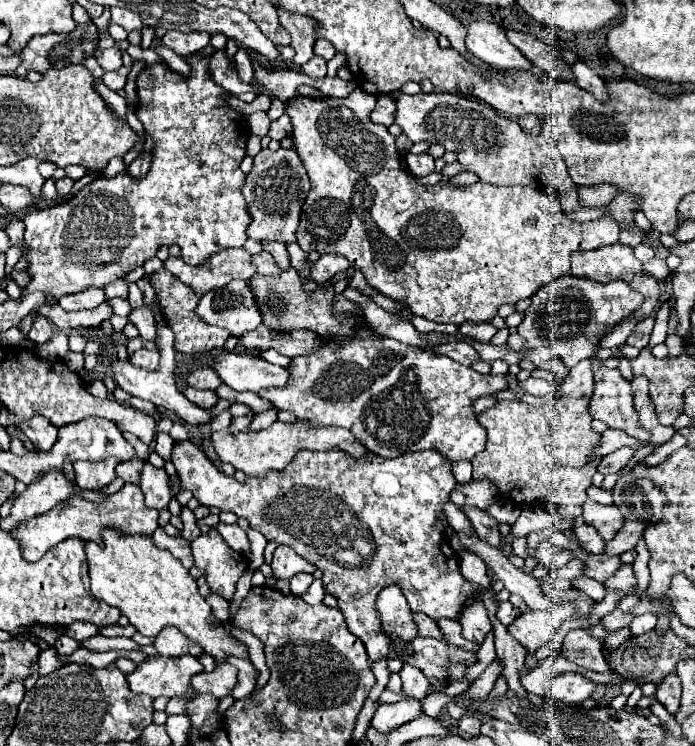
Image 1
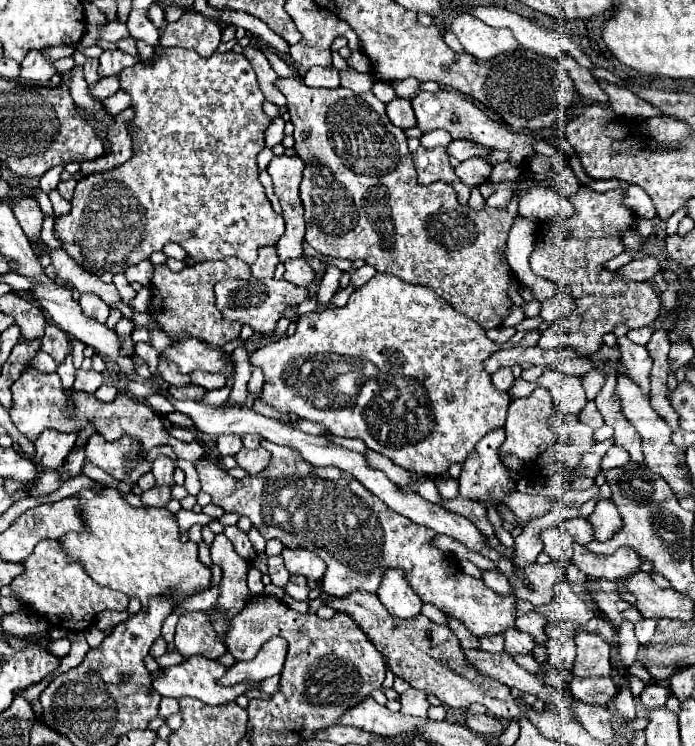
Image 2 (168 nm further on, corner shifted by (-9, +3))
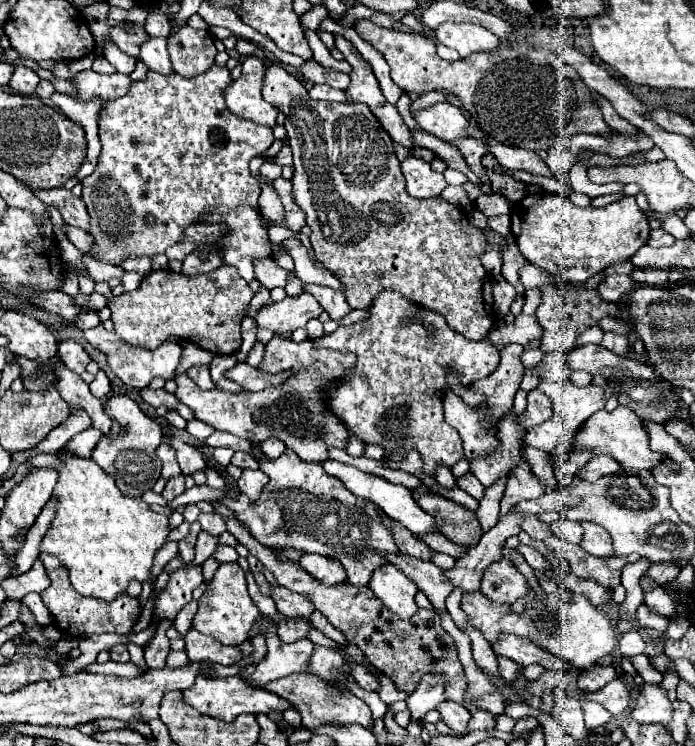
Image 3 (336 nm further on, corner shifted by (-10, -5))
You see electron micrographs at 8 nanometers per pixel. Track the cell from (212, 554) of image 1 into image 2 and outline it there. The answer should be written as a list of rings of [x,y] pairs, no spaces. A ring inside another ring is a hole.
[[[217,534],[215,542],[211,544],[211,560],[221,568],[223,578],[219,584],[219,598],[205,614],[209,620],[213,620],[213,614],[221,612],[225,614],[225,620],[231,620],[245,608],[247,600],[251,600],[251,592],[247,588],[249,562],[233,550],[233,544],[223,534]]]

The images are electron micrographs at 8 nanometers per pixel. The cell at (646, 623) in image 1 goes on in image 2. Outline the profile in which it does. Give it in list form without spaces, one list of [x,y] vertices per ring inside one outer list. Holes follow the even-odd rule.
[[[647,618],[635,624],[635,638],[637,638],[637,642],[639,642],[641,646],[651,644],[651,640],[653,640],[653,632],[655,632],[655,626],[657,626],[657,622],[655,622],[655,620],[647,620]]]

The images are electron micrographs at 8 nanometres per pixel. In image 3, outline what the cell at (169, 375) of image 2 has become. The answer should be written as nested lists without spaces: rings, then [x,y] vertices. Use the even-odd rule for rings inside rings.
[[[274,336],[268,344],[266,344],[266,352],[264,358],[260,362],[260,368],[264,372],[280,372],[280,370],[294,370],[294,378],[290,378],[282,388],[266,388],[262,392],[240,392],[240,394],[228,394],[222,390],[200,390],[196,388],[196,384],[186,376],[180,374],[176,378],[176,392],[174,396],[190,406],[194,410],[194,416],[210,426],[214,426],[216,430],[226,430],[238,438],[246,438],[246,440],[256,440],[256,442],[264,442],[266,438],[278,438],[282,440],[290,450],[294,450],[304,462],[320,462],[328,458],[328,448],[336,446],[336,448],[344,448],[346,440],[348,440],[348,430],[344,426],[340,426],[340,420],[336,420],[336,416],[332,416],[326,406],[324,406],[324,396],[322,396],[322,388],[328,386],[330,382],[338,380],[344,376],[346,368],[352,368],[352,364],[356,358],[352,354],[340,354],[340,352],[332,352],[332,350],[324,350],[324,348],[312,348],[310,340],[304,342],[294,342],[288,336]]]

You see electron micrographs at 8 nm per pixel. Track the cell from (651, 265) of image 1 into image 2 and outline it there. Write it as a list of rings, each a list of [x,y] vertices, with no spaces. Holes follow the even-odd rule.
[[[641,258],[641,260],[631,260],[629,264],[619,268],[619,274],[627,280],[633,282],[651,282],[653,276],[661,270],[659,262],[655,258]]]

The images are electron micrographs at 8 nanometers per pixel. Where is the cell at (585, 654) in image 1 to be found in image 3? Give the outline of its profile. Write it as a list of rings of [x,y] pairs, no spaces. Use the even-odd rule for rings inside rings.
[[[594,664],[594,666],[590,666],[590,668],[586,668],[586,670],[580,672],[580,676],[578,676],[578,688],[584,690],[584,692],[596,692],[598,688],[606,686],[614,678],[616,678],[614,666]]]

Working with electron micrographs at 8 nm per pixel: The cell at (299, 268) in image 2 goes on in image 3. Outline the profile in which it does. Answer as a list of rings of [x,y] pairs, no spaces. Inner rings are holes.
[[[306,284],[302,290],[310,292],[320,302],[320,306],[330,314],[330,318],[334,318],[334,320],[344,318],[352,310],[350,304],[346,302],[344,292],[332,290],[328,286],[318,286],[318,284]]]

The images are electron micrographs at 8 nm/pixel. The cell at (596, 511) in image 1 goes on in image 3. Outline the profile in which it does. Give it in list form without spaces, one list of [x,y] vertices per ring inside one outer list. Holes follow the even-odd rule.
[[[584,522],[584,540],[582,540],[582,548],[592,554],[592,556],[610,556],[612,554],[612,538],[608,534],[606,528],[602,528],[600,524],[594,522]]]

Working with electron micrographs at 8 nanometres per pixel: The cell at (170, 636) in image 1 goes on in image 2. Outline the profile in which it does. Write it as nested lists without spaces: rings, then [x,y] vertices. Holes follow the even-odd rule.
[[[189,612],[179,616],[175,632],[175,648],[185,656],[205,656],[217,660],[227,652],[223,640],[213,630],[203,612]]]

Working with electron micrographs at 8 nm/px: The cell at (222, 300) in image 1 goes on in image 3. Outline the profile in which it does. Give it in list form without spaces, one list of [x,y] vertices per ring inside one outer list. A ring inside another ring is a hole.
[[[312,294],[286,296],[280,302],[268,302],[258,310],[246,308],[246,316],[254,318],[258,328],[268,328],[274,334],[290,334],[292,330],[306,326],[310,318],[318,318],[322,306],[314,300]]]

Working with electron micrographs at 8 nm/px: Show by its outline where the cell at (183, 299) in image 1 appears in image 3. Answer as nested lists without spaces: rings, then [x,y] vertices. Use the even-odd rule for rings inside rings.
[[[226,264],[196,278],[164,268],[144,276],[138,290],[116,296],[108,302],[108,308],[112,310],[114,332],[132,346],[152,350],[166,342],[168,336],[178,336],[212,354],[234,354],[242,344],[242,312],[252,296],[254,292],[248,282],[236,272],[236,268]]]

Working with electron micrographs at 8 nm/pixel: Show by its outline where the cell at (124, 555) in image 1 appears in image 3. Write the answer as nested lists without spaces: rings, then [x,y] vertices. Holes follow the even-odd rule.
[[[68,454],[58,456],[64,460],[62,466],[54,466],[60,472],[60,480],[54,488],[58,510],[50,530],[42,538],[40,552],[58,556],[68,570],[74,590],[84,596],[114,600],[126,592],[132,580],[140,584],[150,582],[154,586],[154,556],[174,530],[170,528],[168,516],[150,512],[149,505],[140,498],[122,494],[114,480],[100,470],[94,460]]]

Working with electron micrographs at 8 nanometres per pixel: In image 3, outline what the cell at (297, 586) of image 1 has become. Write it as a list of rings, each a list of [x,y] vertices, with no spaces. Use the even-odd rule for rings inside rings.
[[[274,586],[270,596],[274,598],[278,612],[286,616],[310,616],[314,612],[314,604],[306,596],[300,596],[284,586]]]

